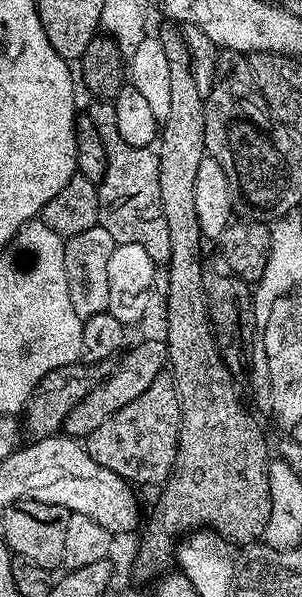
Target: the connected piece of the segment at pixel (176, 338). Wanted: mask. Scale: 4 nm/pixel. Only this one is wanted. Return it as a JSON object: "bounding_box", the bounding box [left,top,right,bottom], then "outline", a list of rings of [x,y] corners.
{"bounding_box":[134,27,272,580],"outline":[[[177,27],[166,28],[160,32],[160,39],[164,46],[164,54],[168,57],[168,71],[172,77],[171,83],[171,109],[168,112],[168,118],[161,121],[160,124],[160,143],[157,145],[156,151],[158,161],[160,162],[160,200],[164,206],[164,222],[168,222],[168,238],[172,245],[172,254],[170,255],[170,263],[166,276],[166,333],[164,339],[166,341],[166,355],[168,357],[168,368],[172,373],[176,386],[178,387],[178,397],[180,398],[180,406],[182,407],[182,429],[180,430],[180,438],[178,439],[178,449],[176,450],[176,462],[174,468],[170,471],[170,477],[161,485],[162,497],[158,500],[158,517],[154,520],[154,525],[150,528],[150,533],[142,540],[142,549],[138,552],[138,557],[134,560],[134,572],[142,580],[150,580],[157,572],[165,573],[172,564],[172,553],[175,551],[175,541],[170,541],[170,536],[181,537],[183,534],[189,533],[191,530],[213,530],[227,542],[233,542],[238,546],[245,546],[261,541],[266,534],[268,526],[268,514],[272,514],[272,498],[268,490],[268,470],[270,469],[270,461],[272,453],[266,445],[266,436],[262,433],[260,425],[254,421],[255,413],[242,405],[242,400],[238,397],[238,388],[236,385],[236,377],[228,370],[228,366],[224,362],[224,358],[220,354],[220,350],[216,346],[216,338],[214,330],[210,327],[210,311],[206,305],[206,291],[204,290],[204,267],[202,268],[202,243],[204,237],[200,230],[200,218],[196,218],[196,173],[200,170],[200,162],[207,159],[208,153],[206,143],[204,142],[204,110],[206,109],[206,101],[204,99],[204,88],[198,85],[198,80],[194,77],[194,64],[190,61],[190,48],[186,45],[186,40],[177,32]]]}

